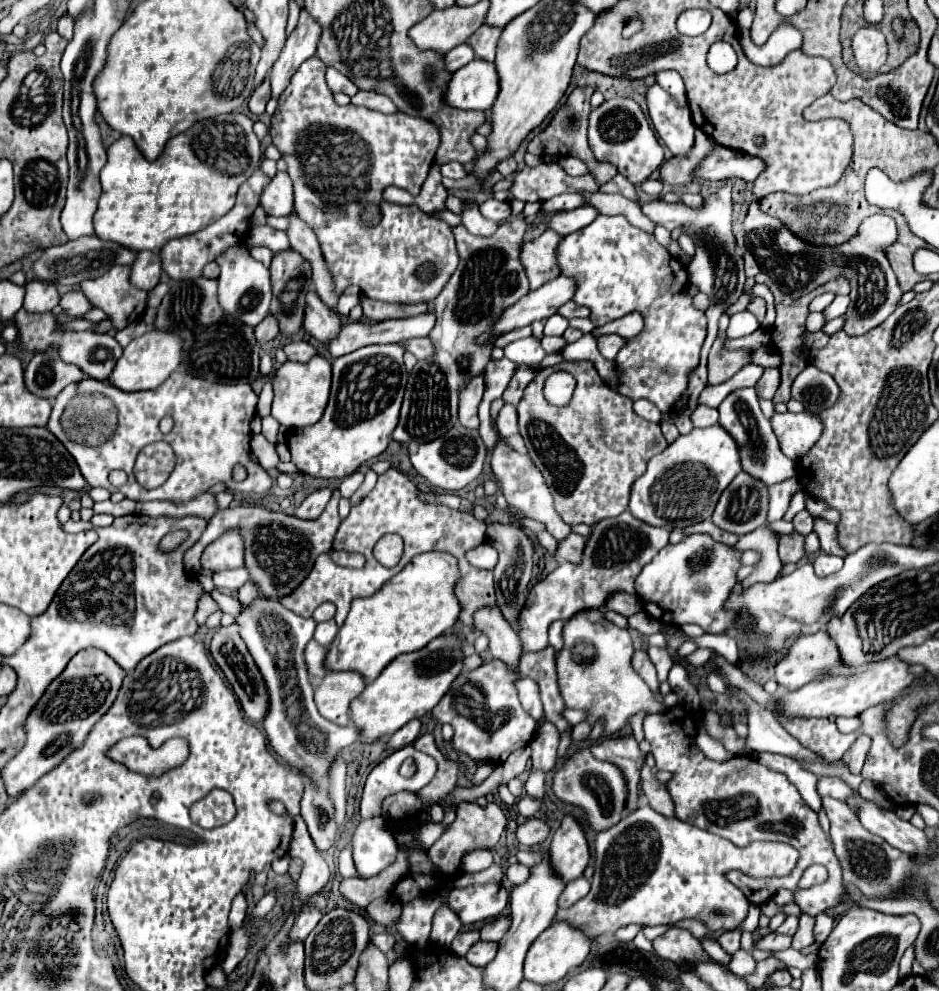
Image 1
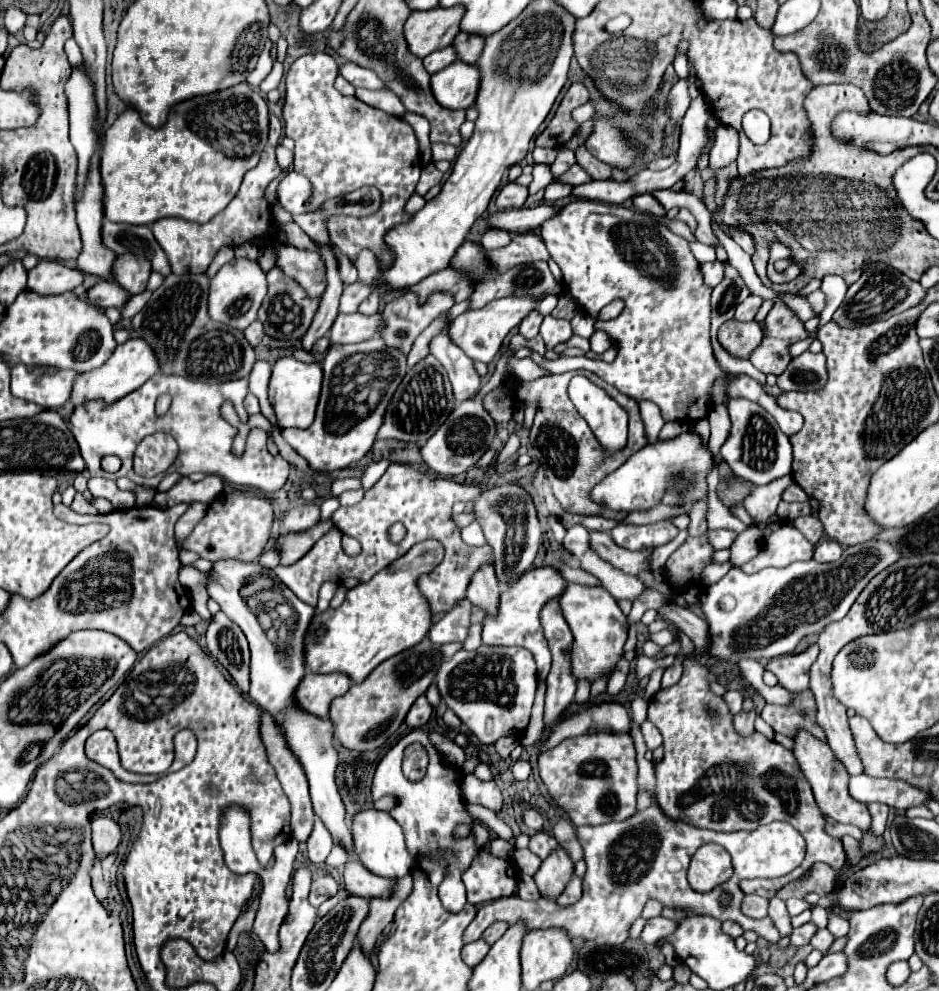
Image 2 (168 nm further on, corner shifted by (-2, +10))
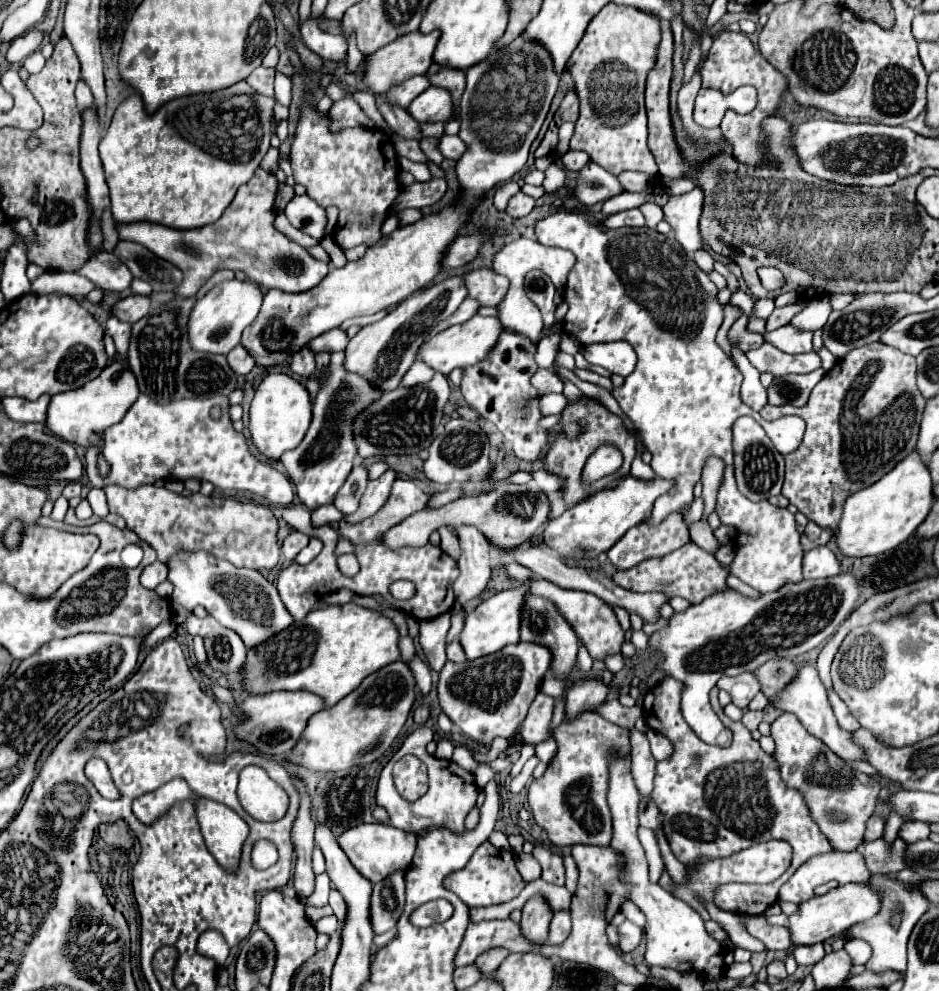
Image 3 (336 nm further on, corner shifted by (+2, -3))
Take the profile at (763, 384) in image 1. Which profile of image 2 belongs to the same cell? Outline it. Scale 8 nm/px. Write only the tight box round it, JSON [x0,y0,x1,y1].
[750,301,810,375]

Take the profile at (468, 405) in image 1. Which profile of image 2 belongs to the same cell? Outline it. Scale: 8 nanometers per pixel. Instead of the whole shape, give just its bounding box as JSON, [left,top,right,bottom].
[430,329,480,401]

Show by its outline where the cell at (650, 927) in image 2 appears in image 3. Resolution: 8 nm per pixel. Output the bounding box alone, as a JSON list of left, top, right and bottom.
[618,920,646,952]

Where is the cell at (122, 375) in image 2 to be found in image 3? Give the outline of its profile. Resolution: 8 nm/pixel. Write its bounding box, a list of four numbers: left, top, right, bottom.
[46,360,140,448]

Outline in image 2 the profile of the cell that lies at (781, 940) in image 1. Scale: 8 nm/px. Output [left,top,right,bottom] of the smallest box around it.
[790,921,818,947]

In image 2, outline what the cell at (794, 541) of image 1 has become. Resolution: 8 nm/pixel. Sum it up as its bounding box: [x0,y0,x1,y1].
[794,515,824,545]

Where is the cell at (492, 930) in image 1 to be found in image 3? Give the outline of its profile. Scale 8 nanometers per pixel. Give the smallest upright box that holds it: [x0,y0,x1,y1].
[476,948,510,974]

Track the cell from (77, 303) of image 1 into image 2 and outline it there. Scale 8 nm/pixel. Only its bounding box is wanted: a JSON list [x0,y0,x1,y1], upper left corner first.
[88,281,130,309]

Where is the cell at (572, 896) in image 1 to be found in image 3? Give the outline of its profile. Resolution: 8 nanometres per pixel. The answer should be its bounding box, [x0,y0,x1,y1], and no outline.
[548,910,570,944]

